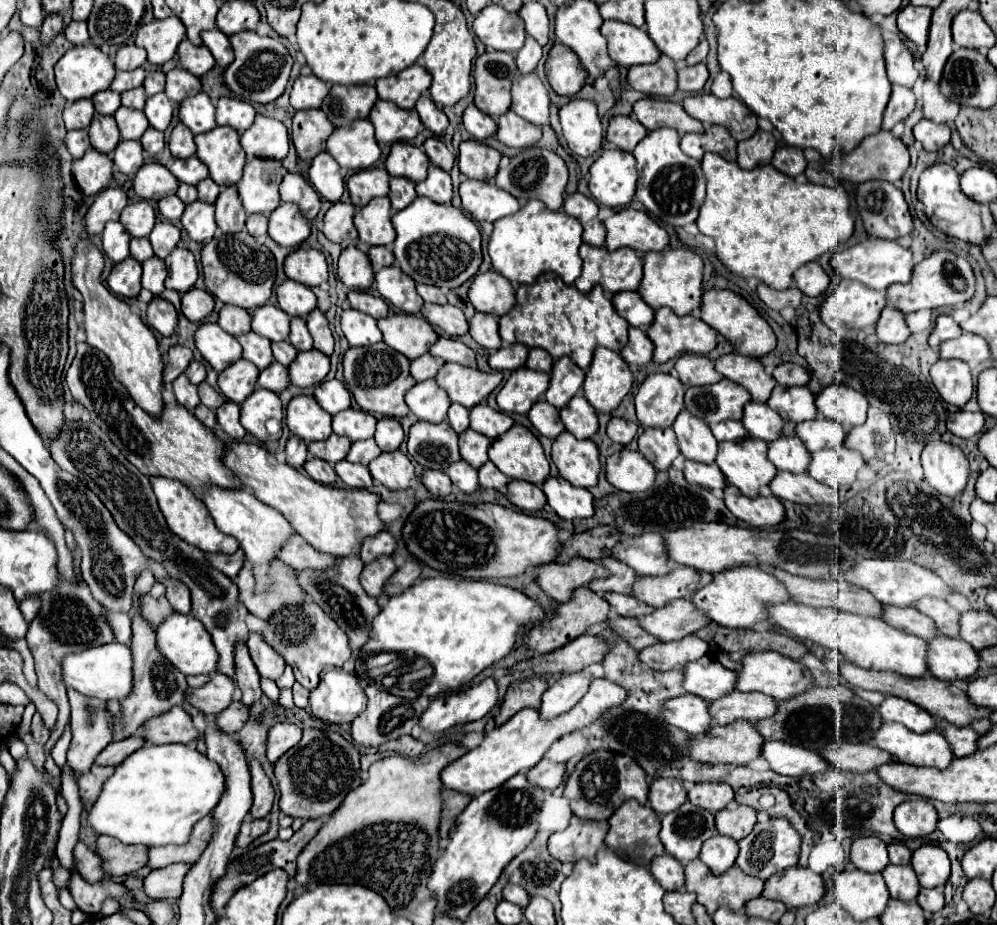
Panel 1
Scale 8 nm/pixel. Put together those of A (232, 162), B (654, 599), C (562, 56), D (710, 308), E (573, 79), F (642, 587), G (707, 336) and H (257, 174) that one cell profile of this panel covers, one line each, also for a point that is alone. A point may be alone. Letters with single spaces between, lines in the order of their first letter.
A
B F
C E
D
G
H

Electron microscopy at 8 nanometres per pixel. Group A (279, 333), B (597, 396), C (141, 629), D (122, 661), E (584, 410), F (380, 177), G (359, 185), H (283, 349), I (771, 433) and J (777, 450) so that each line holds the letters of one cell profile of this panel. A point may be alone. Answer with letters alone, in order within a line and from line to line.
A
B
C
D
E
F G
H
I
J

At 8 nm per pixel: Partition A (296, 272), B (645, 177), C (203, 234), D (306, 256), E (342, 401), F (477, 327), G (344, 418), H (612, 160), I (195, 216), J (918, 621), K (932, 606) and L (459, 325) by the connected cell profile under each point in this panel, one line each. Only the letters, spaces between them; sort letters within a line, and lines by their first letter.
A D
B
C I
E
F
G
H
J
K
L

